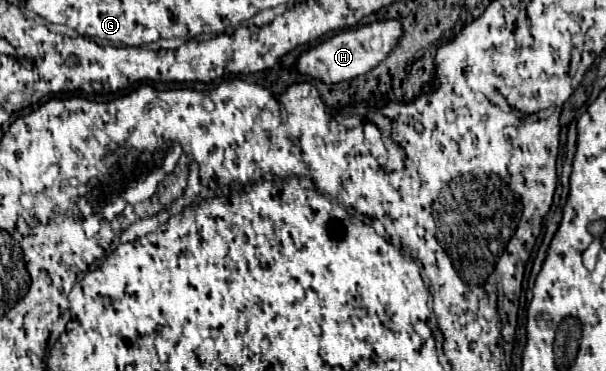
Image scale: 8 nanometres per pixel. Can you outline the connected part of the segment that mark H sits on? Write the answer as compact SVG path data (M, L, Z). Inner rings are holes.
M380 21L358 27L354 31L340 31L330 39L326 39L324 43L304 51L294 63L294 69L300 75L308 75L322 83L340 83L346 79L354 79L376 67L394 49L400 35L402 35L400 21Z

